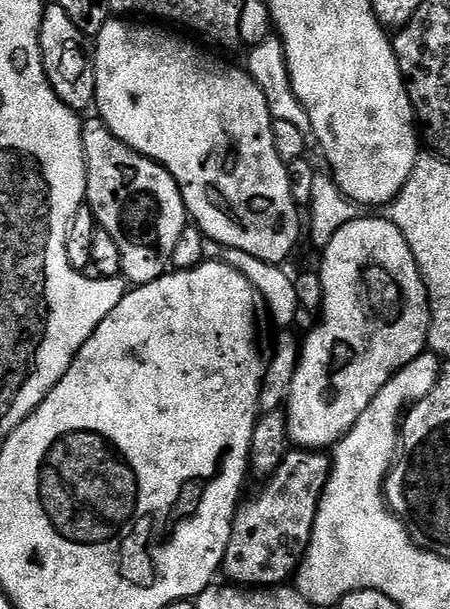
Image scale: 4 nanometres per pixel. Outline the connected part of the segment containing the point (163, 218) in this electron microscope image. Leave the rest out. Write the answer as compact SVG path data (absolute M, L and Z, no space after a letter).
M97 116L88 117L82 123L82 139L86 153L86 200L85 205L93 212L99 227L116 240L122 257L121 277L135 287L146 286L162 277L171 269L176 243L188 225L186 205L176 180L166 169L146 158L140 152L128 148Z

